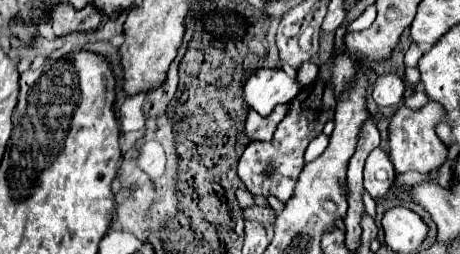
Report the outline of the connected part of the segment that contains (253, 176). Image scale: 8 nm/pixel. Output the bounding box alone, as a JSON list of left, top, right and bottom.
[238,23,346,201]

